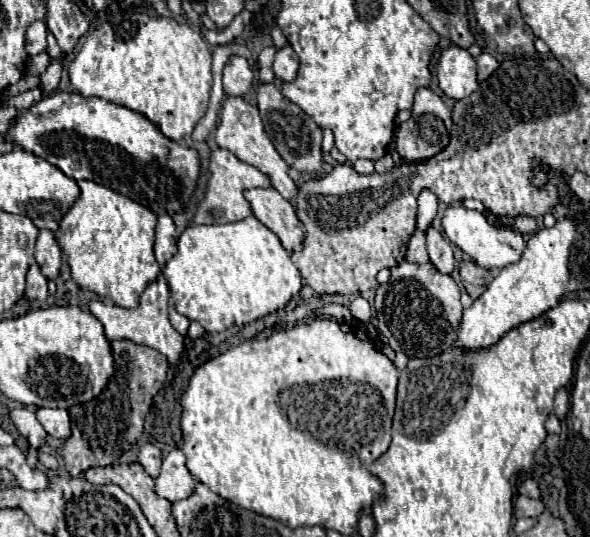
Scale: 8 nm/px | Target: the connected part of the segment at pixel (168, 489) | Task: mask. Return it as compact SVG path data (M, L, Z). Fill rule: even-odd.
M177 448L169 452L163 458L161 474L155 478L155 492L161 498L167 498L169 502L183 500L185 496L191 496L195 478L189 474L185 466L185 454Z

